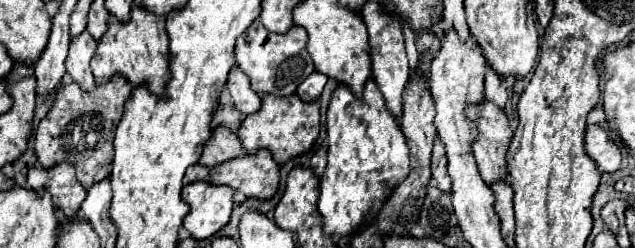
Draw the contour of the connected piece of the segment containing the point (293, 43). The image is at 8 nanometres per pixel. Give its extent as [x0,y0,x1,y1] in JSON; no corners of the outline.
[235,19,327,101]

